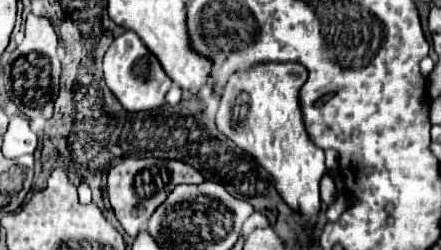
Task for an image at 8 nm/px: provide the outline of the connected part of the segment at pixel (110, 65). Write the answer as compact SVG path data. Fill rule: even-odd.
M134 31L116 37L104 55L104 81L128 111L152 111L160 107L172 81L164 75L158 59L140 43Z

